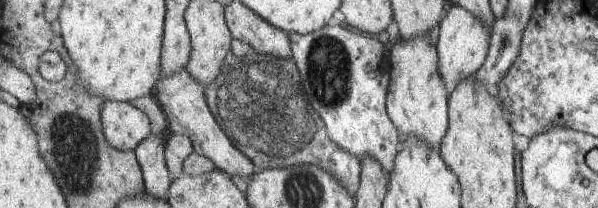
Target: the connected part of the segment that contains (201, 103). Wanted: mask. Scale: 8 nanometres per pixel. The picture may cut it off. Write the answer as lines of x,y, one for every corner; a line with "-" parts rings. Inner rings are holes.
187,66
173,75
160,77
155,93
167,116
170,133
186,135
193,140
195,152
207,156
218,169
225,170
230,176
241,176
250,181
256,172
255,164
230,140
227,132
210,110
205,86
187,69

